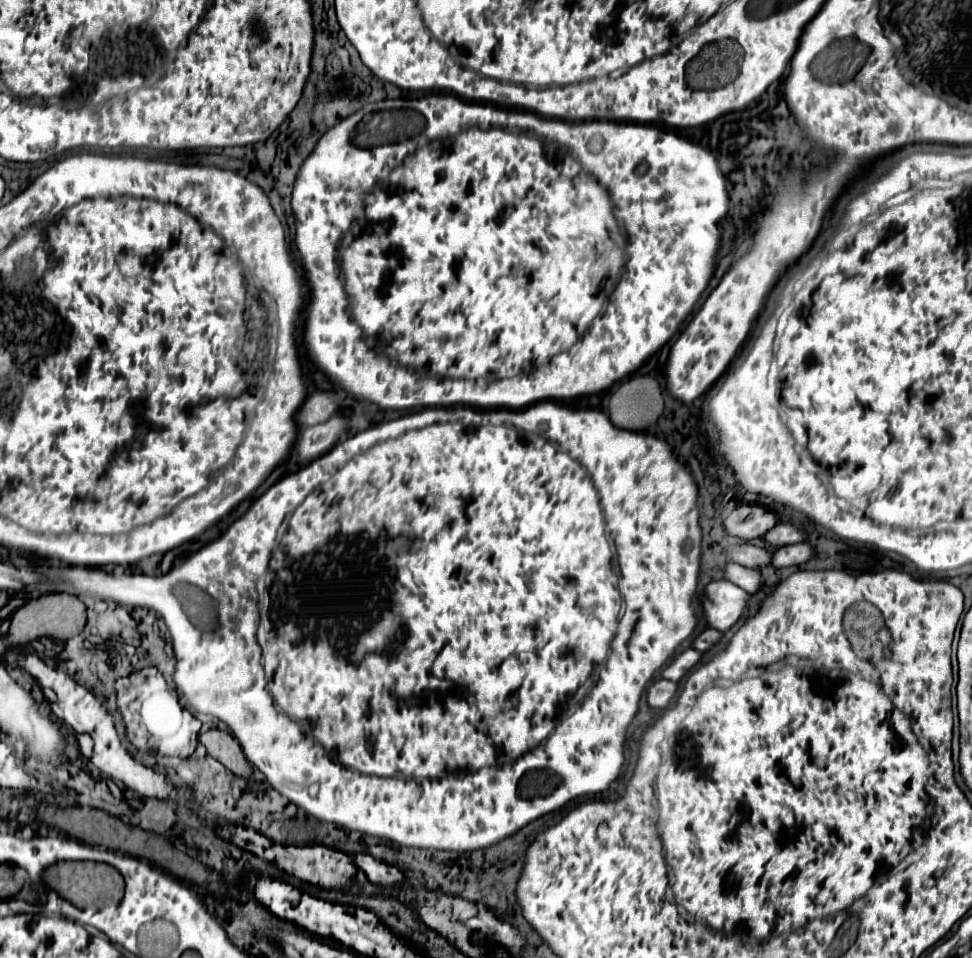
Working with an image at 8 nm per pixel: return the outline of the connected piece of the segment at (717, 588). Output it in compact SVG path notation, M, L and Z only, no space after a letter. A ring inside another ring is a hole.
M712 581L706 587L704 613L708 625L718 631L728 631L732 625L748 615L750 595L734 583Z

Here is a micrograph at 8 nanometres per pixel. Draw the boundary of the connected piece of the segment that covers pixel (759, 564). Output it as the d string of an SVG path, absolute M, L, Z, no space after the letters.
M734 545L728 549L728 555L734 563L740 563L750 569L762 569L772 563L772 553L754 545Z

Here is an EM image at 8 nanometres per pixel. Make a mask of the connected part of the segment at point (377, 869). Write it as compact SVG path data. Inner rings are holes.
M354 855L354 865L366 875L370 883L382 883L388 887L390 883L406 883L404 875L394 865L378 861L372 855Z

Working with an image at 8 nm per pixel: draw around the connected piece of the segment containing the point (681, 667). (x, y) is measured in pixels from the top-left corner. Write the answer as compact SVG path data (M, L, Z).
M688 649L688 651L680 653L680 655L662 671L662 677L664 677L664 679L670 679L670 681L680 681L700 659L702 659L702 653L700 653L700 651Z

